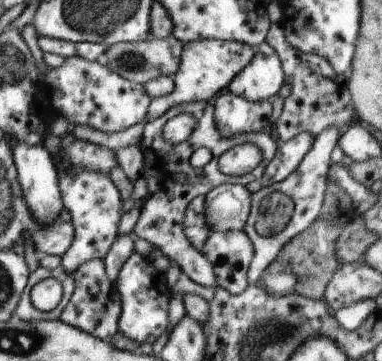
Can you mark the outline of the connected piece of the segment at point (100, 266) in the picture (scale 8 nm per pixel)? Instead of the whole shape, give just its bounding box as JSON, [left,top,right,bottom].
[61,259,124,340]

